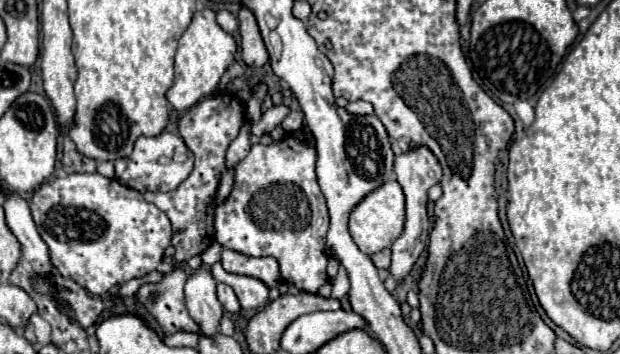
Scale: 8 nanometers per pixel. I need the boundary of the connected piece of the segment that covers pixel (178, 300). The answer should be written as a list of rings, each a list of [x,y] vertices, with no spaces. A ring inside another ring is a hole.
[[[174,268],[170,274],[156,284],[142,284],[136,292],[138,302],[156,318],[164,336],[174,332],[198,332],[198,324],[190,318],[184,304],[184,282],[188,274],[182,268]],[[158,292],[158,298],[152,300],[150,294]]]

